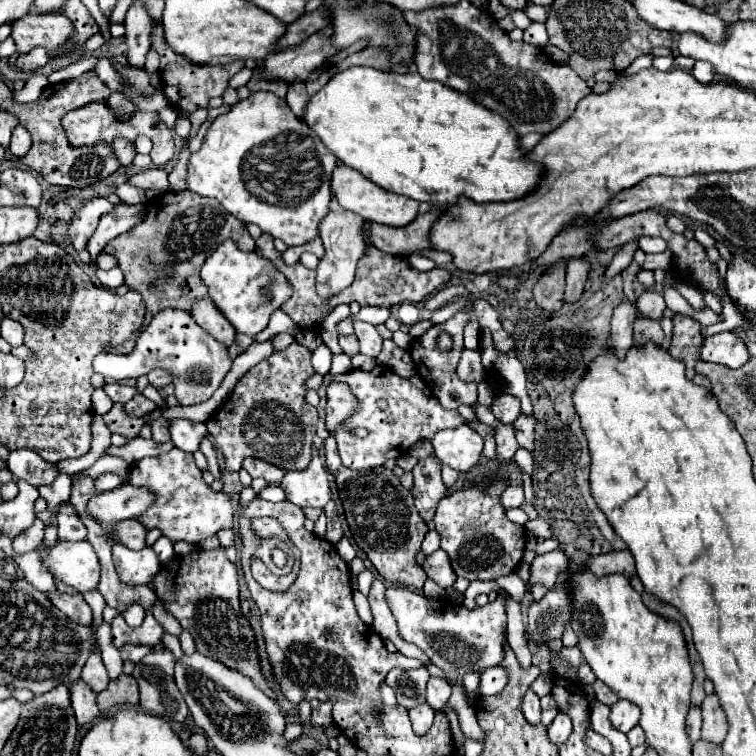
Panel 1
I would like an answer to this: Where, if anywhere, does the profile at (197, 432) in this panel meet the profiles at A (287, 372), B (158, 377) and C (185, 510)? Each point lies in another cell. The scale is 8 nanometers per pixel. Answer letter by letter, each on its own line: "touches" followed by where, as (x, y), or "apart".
A: touches (206, 429)
B: apart
C: touches (183, 450)

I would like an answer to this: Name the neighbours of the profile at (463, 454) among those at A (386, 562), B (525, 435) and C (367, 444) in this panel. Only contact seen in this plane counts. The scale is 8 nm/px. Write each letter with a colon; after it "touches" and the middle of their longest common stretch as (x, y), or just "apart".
A: apart
B: apart
C: touches (447, 428)

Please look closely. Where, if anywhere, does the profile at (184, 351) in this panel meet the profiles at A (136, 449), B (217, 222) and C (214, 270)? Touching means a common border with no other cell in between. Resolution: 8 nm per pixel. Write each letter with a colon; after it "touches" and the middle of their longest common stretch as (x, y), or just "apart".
A: apart
B: touches (172, 307)
C: apart

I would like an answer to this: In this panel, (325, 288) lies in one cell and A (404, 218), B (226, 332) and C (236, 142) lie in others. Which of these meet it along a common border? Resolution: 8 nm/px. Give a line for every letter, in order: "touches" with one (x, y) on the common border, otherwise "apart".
A: touches (348, 209)
B: apart
C: touches (323, 217)

